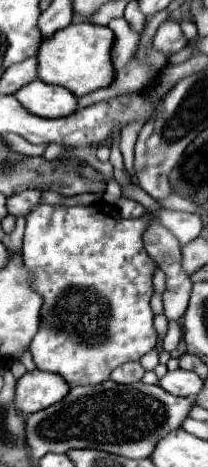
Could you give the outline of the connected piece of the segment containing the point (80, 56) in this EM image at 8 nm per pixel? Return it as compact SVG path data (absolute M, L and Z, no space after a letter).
M90 22L70 24L68 28L54 34L40 44L38 50L38 78L48 84L64 86L76 96L86 96L100 88L108 88L114 80L112 66L112 44L114 34L108 26L98 26Z

